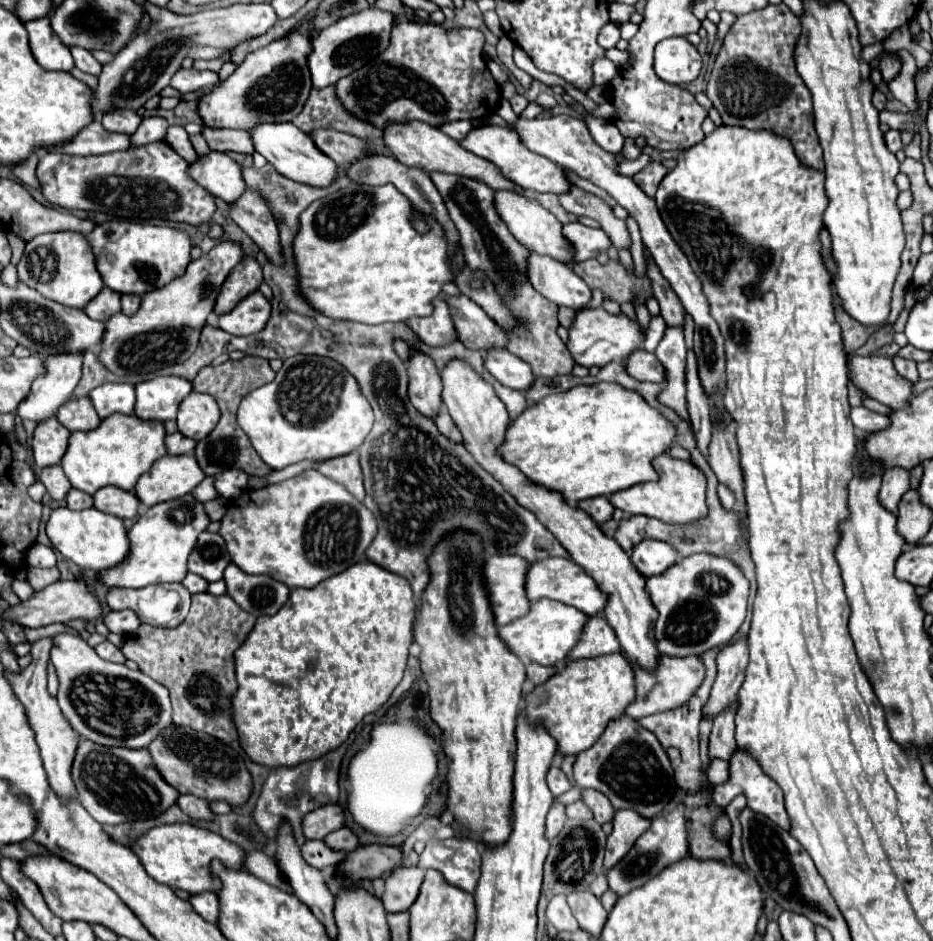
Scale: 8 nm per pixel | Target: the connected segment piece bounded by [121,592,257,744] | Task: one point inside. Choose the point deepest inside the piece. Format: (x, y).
(195, 661)

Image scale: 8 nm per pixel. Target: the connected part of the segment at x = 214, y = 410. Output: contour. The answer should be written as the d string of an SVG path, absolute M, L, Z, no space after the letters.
M191 392L181 404L177 414L179 432L193 440L203 440L217 424L219 408L213 396Z

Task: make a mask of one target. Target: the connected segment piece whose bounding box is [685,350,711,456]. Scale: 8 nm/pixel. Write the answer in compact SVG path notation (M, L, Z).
M687 352L687 368L685 368L685 386L687 386L687 408L693 430L697 434L699 450L707 456L707 444L711 440L711 422L709 422L709 402L701 382L697 380L697 358L695 352Z

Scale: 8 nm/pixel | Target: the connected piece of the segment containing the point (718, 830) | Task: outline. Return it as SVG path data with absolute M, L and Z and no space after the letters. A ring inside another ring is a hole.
M721 816L721 818L715 822L713 830L715 830L715 836L717 836L717 838L729 840L729 836L731 836L731 822L729 822L729 818L727 818L727 816Z

